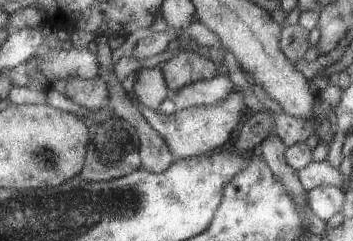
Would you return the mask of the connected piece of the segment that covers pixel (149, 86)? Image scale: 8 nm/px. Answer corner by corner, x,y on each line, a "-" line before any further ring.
160,67
141,69
134,81
133,91
144,106
156,112
160,109
161,103
170,97

